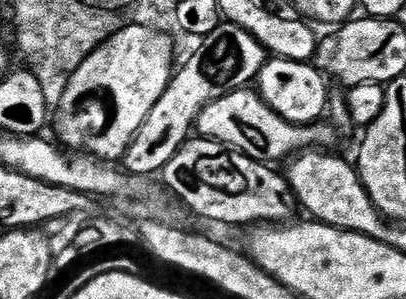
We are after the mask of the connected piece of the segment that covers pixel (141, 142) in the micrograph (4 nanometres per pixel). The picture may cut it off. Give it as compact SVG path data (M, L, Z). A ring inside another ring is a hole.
M227 22L221 23L199 46L200 52L175 69L167 90L154 102L154 110L146 114L146 122L142 122L134 142L126 150L122 168L131 176L152 178L155 172L156 175L163 173L166 162L170 162L193 135L200 111L226 94L247 89L251 85L248 83L259 77L270 59L269 52L253 36Z

